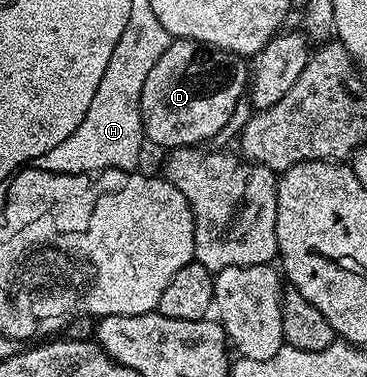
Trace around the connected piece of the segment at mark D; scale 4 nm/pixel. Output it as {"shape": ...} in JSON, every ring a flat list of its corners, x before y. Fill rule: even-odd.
{"shape":[[173,38,172,44,166,49,166,53,162,53,162,57,158,57,158,61,154,64,154,69,150,69,150,73,146,76,146,85,142,85,142,97,140,98,140,116,144,122,144,138,149,144,157,143,163,149,175,149,178,147,195,147,197,145,207,144,207,139,212,139,228,122,232,119,232,114,236,111,240,99,245,98,246,88,250,78,250,63,245,56,236,55,233,51,223,51,221,47,209,47,203,43,196,43,192,39]]}

